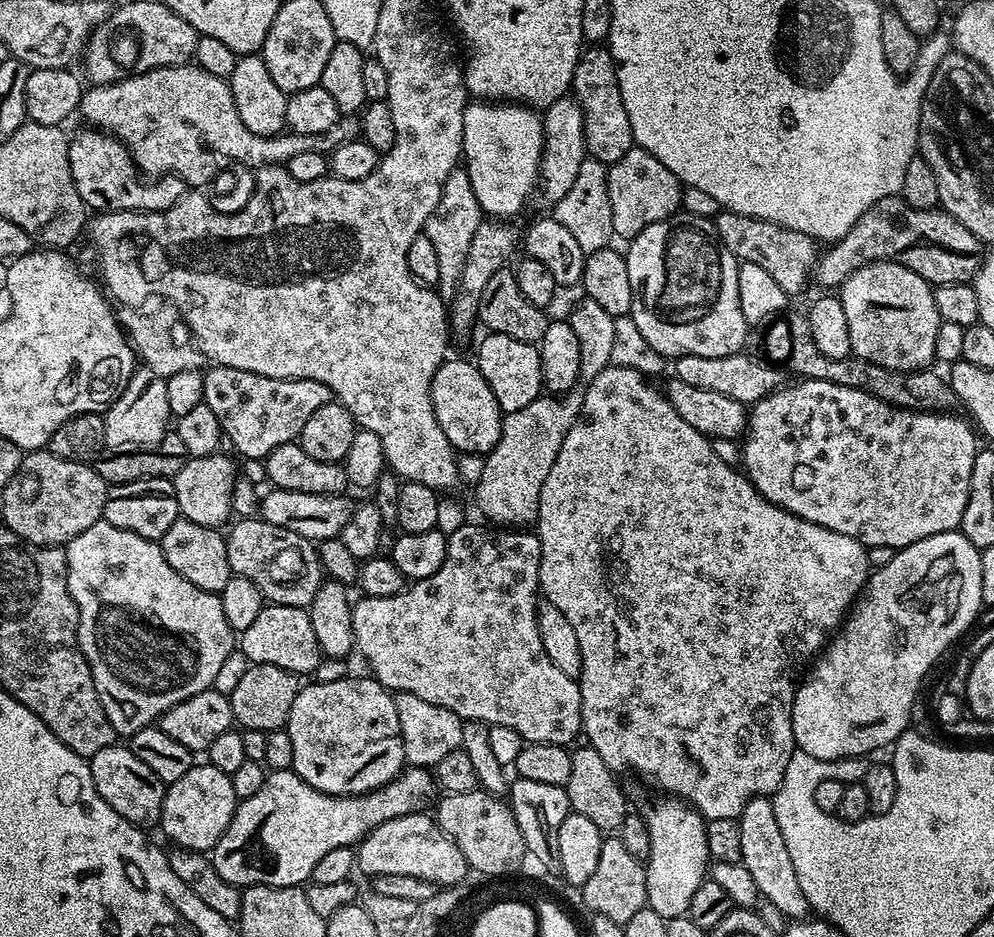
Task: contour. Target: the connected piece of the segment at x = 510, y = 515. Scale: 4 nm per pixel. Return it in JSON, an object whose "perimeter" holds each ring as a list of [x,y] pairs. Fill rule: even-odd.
{"perimeter":[[[573,390],[560,395],[541,394],[530,406],[507,413],[500,425],[500,443],[483,457],[480,481],[476,484],[476,504],[485,521],[512,530],[524,530],[535,525],[542,494],[542,482],[562,450],[566,434],[580,416],[584,393]]]}

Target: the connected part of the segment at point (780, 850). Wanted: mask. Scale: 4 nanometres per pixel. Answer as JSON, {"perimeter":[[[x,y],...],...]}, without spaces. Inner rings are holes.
{"perimeter":[[[755,796],[742,810],[738,818],[742,830],[742,854],[740,864],[748,871],[752,884],[765,900],[769,900],[786,918],[804,918],[809,915],[808,899],[802,894],[798,874],[794,874],[794,862],[790,862],[790,850],[778,830],[778,818],[774,818],[774,806],[767,796]]]}

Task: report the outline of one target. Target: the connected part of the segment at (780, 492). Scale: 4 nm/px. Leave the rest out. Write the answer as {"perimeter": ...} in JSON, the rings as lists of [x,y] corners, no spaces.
{"perimeter":[[[801,379],[796,383],[800,384],[794,385],[793,388],[781,386],[770,395],[757,400],[754,410],[749,411],[748,427],[742,437],[742,443],[744,443],[742,471],[748,481],[771,504],[777,504],[779,508],[793,512],[794,515],[800,516],[806,522],[829,528],[838,534],[846,534],[868,548],[890,546],[899,550],[922,538],[930,538],[934,534],[942,534],[943,532],[955,532],[959,529],[970,494],[970,474],[974,470],[974,458],[978,451],[977,433],[974,431],[973,425],[963,415],[960,417],[956,416],[957,414],[946,412],[911,412],[905,408],[895,408],[862,390],[854,390],[850,386],[838,386],[834,382],[826,382],[825,380]]]}

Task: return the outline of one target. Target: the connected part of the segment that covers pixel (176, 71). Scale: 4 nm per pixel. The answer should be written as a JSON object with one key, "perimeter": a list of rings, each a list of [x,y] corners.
{"perimeter":[[[191,63],[176,67],[156,67],[116,83],[91,85],[88,88],[79,97],[78,112],[81,112],[89,127],[115,136],[128,149],[137,169],[146,176],[148,174],[149,179],[157,180],[173,175],[192,188],[207,187],[222,169],[232,164],[261,168],[288,164],[288,161],[312,151],[330,154],[336,147],[355,139],[359,133],[357,119],[342,116],[323,133],[308,135],[286,132],[274,137],[253,134],[242,124],[227,79],[212,75]]]}

